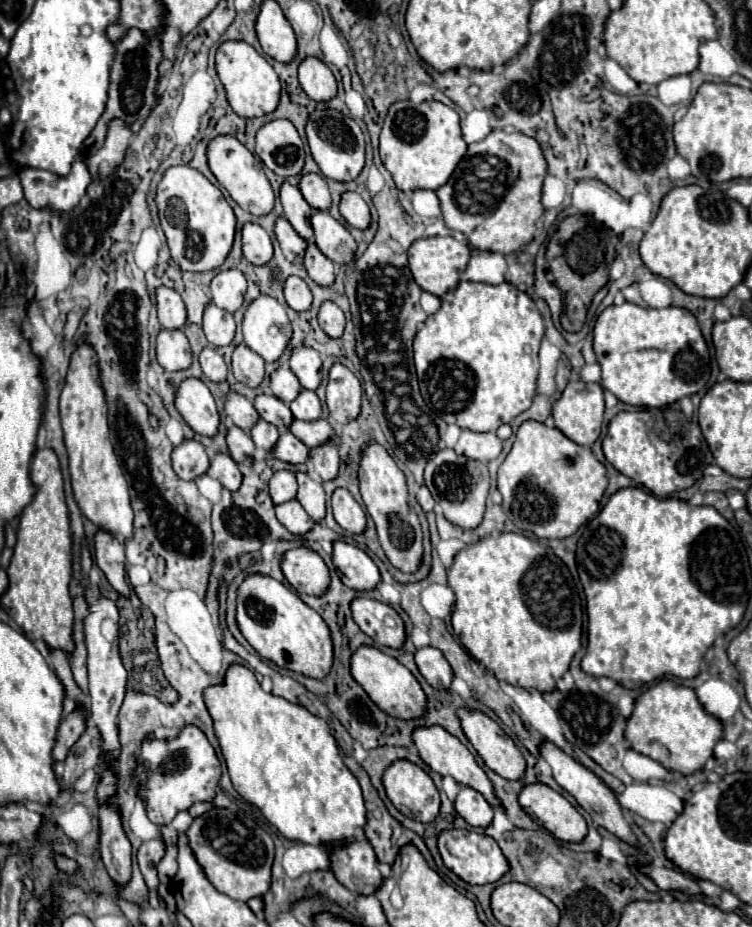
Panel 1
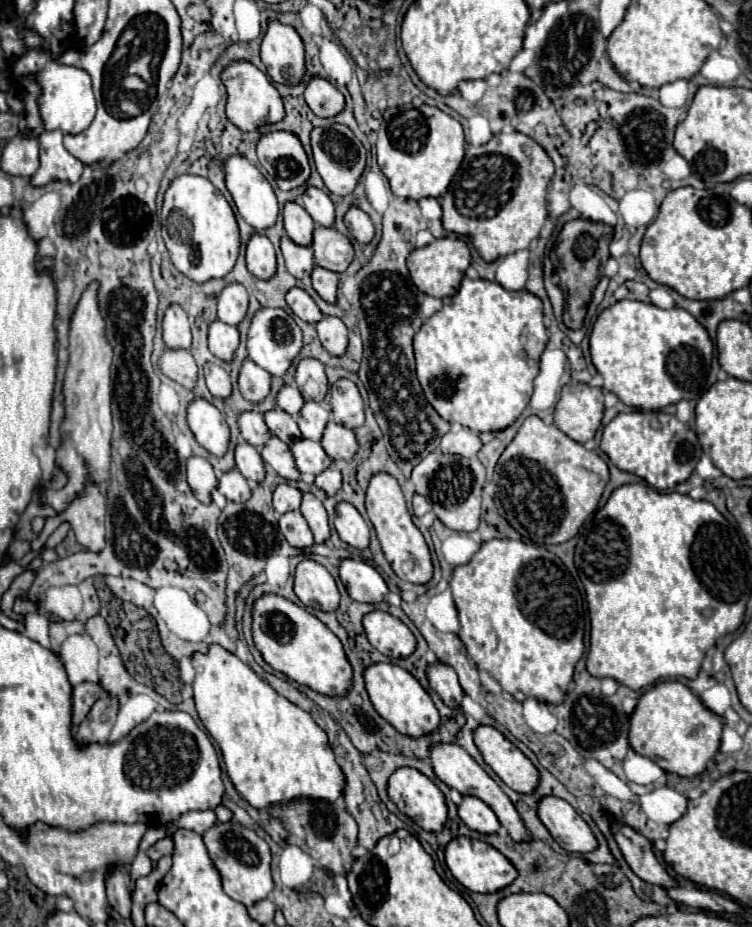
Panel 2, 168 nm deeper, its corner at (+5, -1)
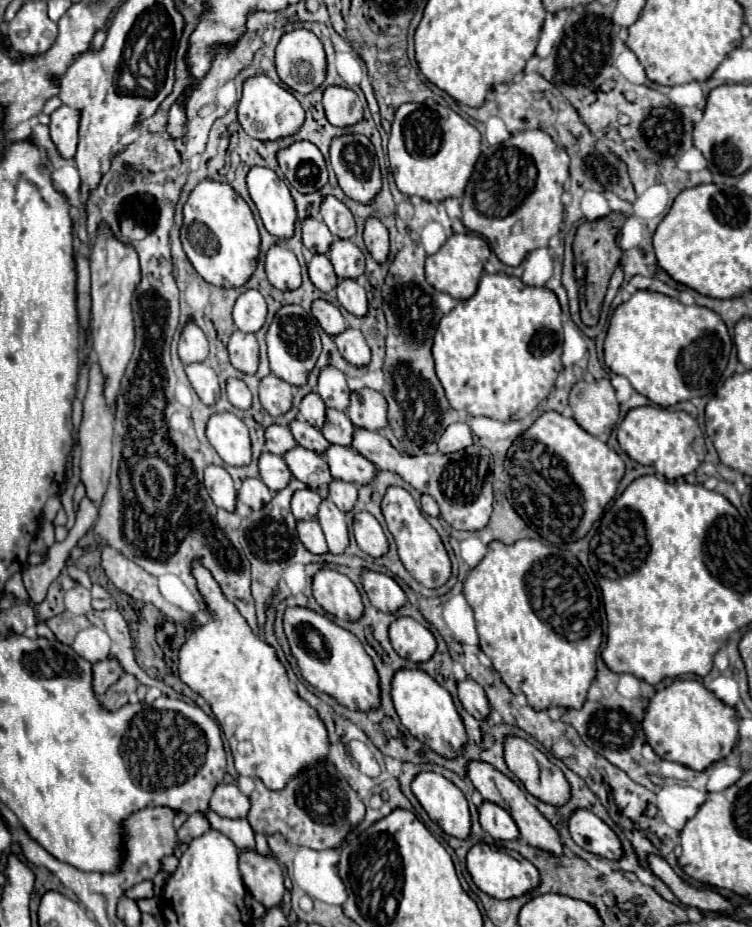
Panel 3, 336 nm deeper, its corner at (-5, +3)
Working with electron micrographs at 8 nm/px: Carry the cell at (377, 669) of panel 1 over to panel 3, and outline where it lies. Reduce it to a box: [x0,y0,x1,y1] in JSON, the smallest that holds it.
[392,670,466,758]

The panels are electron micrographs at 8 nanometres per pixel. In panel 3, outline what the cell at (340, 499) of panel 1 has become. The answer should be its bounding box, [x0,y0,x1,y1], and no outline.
[354,512,388,558]

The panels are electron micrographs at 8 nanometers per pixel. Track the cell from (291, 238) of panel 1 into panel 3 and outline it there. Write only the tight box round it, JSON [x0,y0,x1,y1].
[308,254,338,292]

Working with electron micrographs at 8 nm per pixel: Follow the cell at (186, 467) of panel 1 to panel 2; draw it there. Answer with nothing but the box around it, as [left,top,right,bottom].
[186,456,216,504]

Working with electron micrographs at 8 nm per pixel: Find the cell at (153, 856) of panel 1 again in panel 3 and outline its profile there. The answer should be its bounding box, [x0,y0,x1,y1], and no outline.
[178,812,210,842]

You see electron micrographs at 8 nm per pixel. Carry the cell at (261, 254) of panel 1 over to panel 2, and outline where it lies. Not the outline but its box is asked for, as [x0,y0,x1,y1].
[246,234,276,278]

